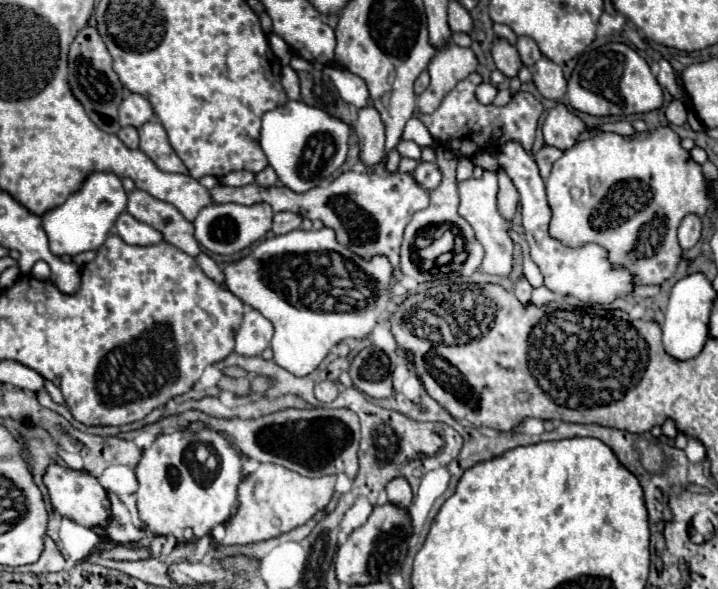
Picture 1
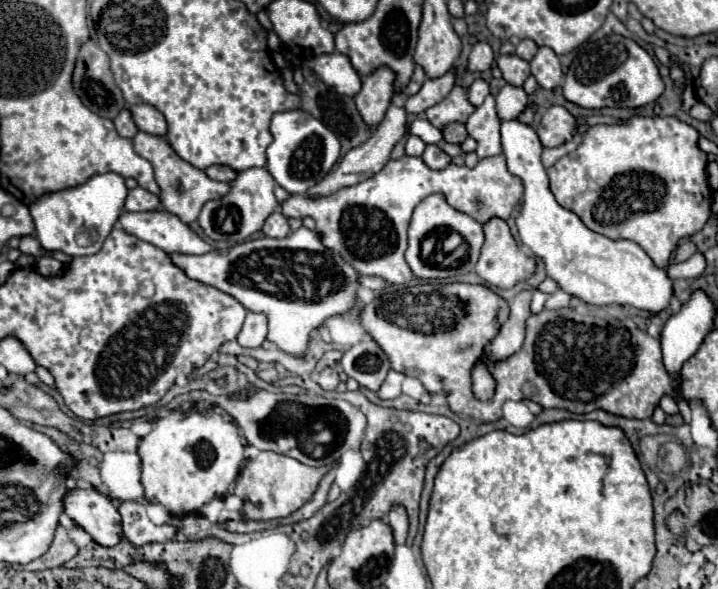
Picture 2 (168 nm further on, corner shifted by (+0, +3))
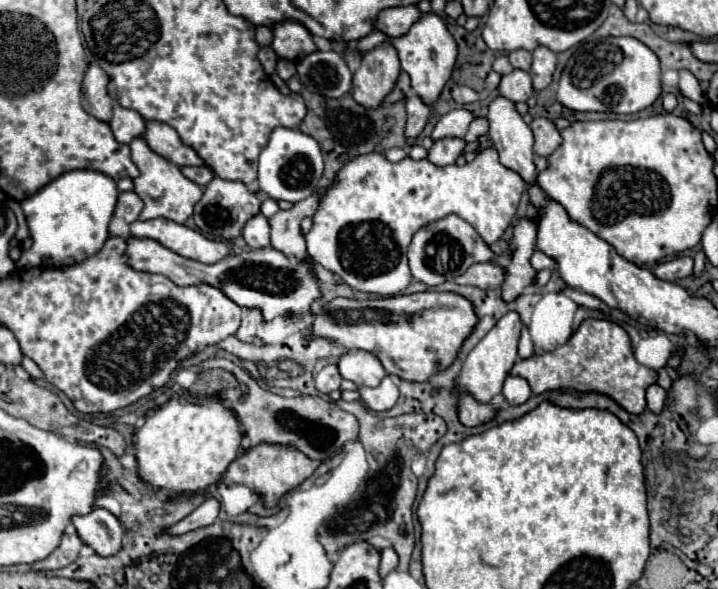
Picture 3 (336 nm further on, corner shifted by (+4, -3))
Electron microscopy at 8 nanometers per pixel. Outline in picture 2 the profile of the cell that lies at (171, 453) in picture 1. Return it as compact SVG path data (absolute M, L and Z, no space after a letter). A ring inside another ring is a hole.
M176 409L168 417L154 421L152 431L138 443L138 455L142 459L142 485L146 499L168 507L174 515L184 515L194 513L204 503L210 503L212 499L222 499L230 493L238 477L240 463L244 461L244 445L236 423L224 421L222 415L212 410L204 413L184 413L182 409Z

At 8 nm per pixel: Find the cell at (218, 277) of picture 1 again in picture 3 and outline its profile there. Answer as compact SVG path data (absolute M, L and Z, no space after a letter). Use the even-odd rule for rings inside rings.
M170 219L134 221L130 223L130 233L136 239L154 239L186 259L194 259L208 265L220 261L224 255L232 251L230 245L220 241L210 241L202 233L178 225Z

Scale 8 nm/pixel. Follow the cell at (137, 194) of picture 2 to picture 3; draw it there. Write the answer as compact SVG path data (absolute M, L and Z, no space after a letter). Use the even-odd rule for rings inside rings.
M126 191L126 193L120 193L114 215L116 217L122 217L128 223L132 223L132 221L138 219L138 215L142 213L142 209L144 209L142 199L134 191Z

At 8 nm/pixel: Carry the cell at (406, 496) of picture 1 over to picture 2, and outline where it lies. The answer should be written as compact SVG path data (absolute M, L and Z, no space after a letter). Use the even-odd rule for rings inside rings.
M400 505L392 507L392 511L390 511L386 521L394 531L394 543L402 545L406 541L406 535L408 535L408 515L406 515L404 507L400 507Z

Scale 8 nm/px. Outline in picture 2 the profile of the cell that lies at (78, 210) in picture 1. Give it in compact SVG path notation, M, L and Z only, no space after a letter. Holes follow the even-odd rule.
M96 173L88 181L84 181L82 185L44 193L42 197L38 197L36 201L32 201L28 205L30 215L34 219L36 237L42 245L42 249L62 251L70 257L82 257L82 255L98 253L104 239L112 231L116 219L120 217L120 213L124 209L126 195L128 195L128 189L124 185L124 177L120 177L118 173ZM80 231L86 231L86 233L96 231L96 237L88 235L88 245L80 247L76 243L76 235ZM90 239L94 239L94 241L90 243Z

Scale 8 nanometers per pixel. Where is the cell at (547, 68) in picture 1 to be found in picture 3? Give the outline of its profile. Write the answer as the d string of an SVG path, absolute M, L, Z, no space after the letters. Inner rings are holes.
M538 47L538 49L534 49L532 57L534 57L532 69L530 69L532 85L536 91L542 91L552 83L552 75L556 69L556 53L552 53L546 47Z

